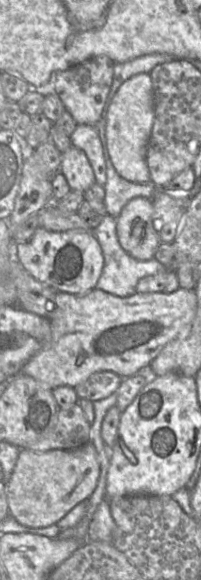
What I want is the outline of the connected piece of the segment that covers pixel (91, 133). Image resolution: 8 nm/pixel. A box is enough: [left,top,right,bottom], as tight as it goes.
[70,124,106,186]

